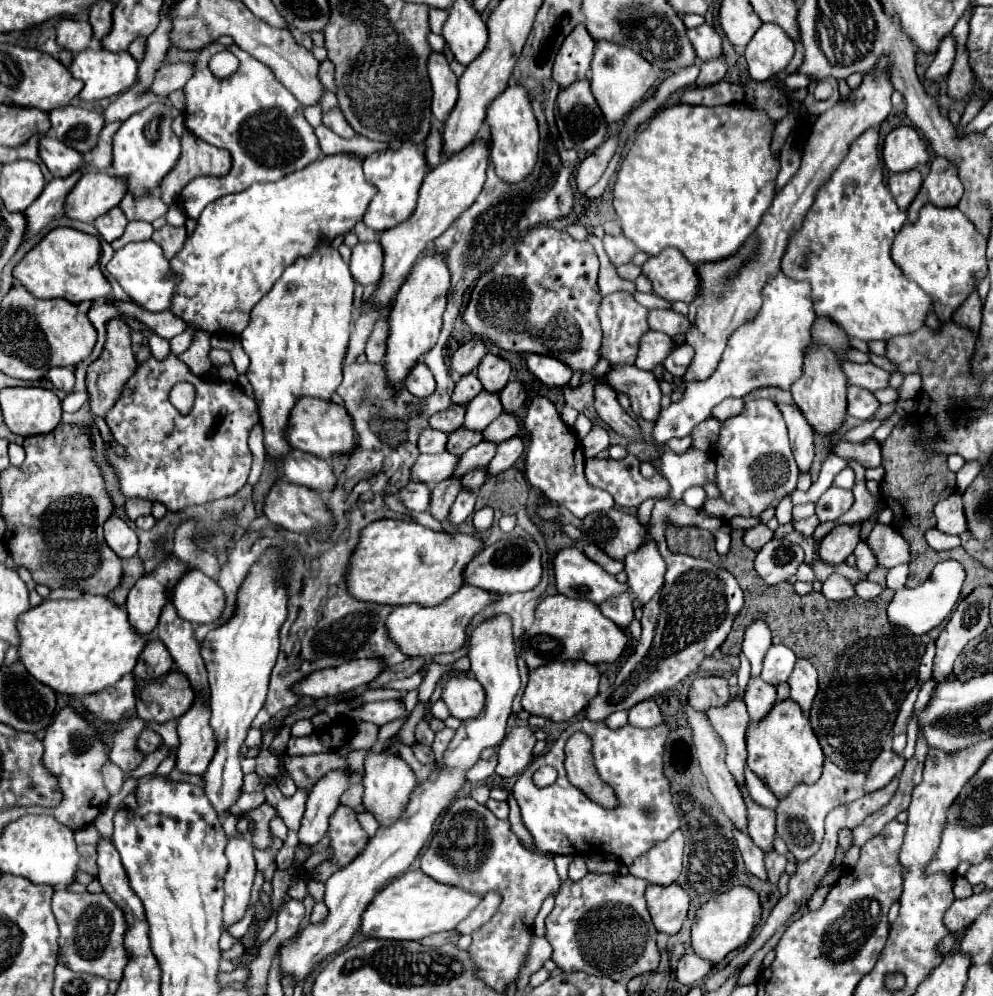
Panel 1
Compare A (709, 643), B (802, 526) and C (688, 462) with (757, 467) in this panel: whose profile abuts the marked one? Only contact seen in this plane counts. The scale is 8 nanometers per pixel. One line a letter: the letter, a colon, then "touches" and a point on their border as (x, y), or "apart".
A: touches (713, 515)
B: apart
C: touches (715, 468)

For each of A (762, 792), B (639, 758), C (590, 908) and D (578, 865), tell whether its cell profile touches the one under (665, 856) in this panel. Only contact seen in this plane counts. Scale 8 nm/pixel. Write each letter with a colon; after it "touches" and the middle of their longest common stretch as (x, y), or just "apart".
A: apart
B: touches (651, 848)
C: touches (640, 878)
D: apart

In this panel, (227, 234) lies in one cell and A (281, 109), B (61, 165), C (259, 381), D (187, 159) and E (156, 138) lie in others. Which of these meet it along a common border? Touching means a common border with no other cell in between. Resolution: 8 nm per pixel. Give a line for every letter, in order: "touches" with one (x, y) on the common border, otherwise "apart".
A: touches (256, 182)
B: apart
C: touches (277, 280)
D: apart
E: apart

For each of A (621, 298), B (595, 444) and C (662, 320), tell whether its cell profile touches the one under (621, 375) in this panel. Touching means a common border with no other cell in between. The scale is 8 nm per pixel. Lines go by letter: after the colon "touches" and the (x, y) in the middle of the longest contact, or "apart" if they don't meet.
A: touches (622, 364)
B: apart
C: apart

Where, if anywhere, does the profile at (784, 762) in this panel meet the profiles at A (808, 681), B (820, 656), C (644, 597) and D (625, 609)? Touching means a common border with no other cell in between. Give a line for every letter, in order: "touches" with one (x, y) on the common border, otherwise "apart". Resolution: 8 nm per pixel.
A: touches (799, 705)
B: touches (816, 736)
C: apart
D: apart

